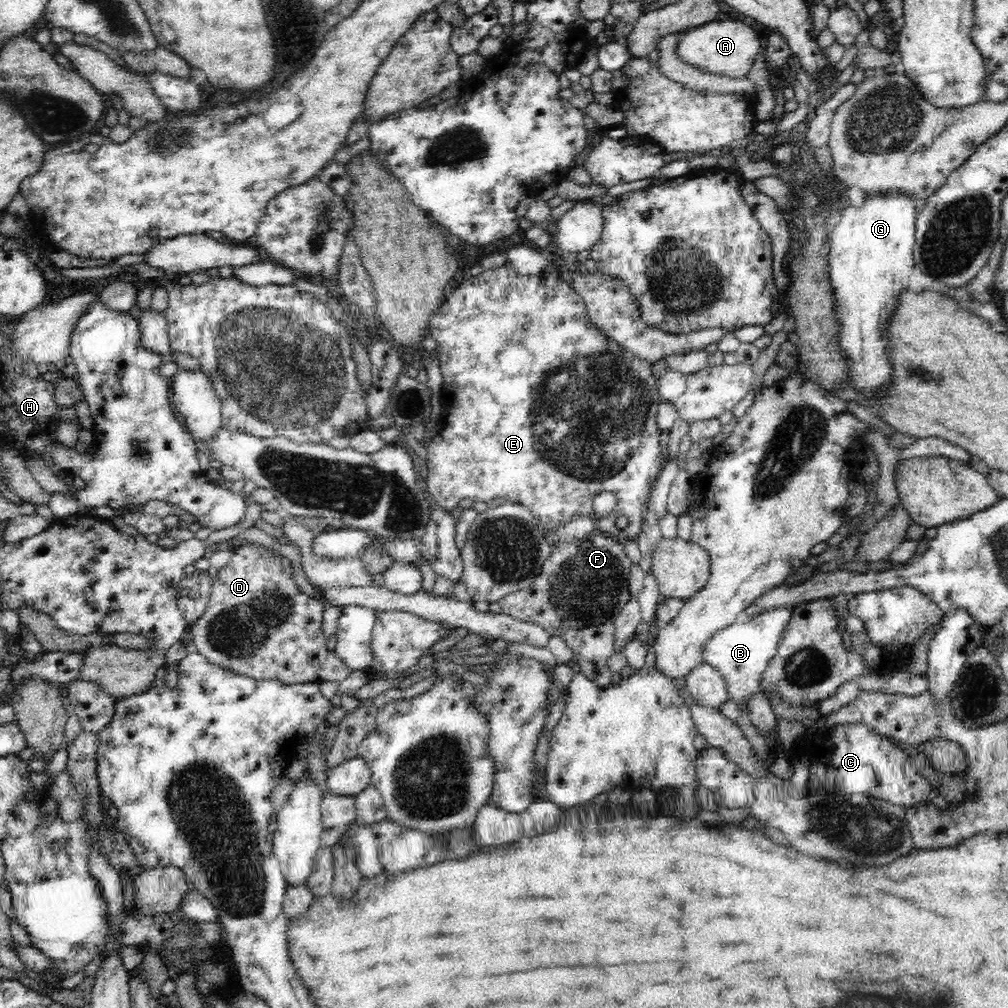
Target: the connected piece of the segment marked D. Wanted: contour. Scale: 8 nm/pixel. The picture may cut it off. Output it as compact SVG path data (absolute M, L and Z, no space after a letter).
M244 544L233 549L231 560L213 580L208 606L188 630L192 632L193 649L211 663L258 681L276 679L291 685L324 681L341 683L346 680L353 670L335 651L326 647L326 637L322 633L322 612L327 605L301 592L292 578L292 572L288 557L259 544Z

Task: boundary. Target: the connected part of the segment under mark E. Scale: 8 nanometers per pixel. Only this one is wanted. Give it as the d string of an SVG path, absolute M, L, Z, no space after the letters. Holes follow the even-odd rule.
M505 263L500 267L484 270L476 276L466 277L462 284L447 291L441 306L431 319L429 336L436 341L433 347L440 353L439 364L444 376L443 389L440 392L442 414L436 424L436 436L428 446L430 476L427 489L430 492L428 496L436 498L436 504L451 511L464 498L486 503L493 498L505 498L506 502L521 504L530 510L537 518L539 529L546 533L568 522L574 515L590 517L592 500L600 492L608 491L616 494L617 504L608 516L594 519L594 526L605 535L616 537L623 542L636 540L643 526L642 509L646 507L654 481L668 460L668 454L660 448L661 431L657 425L657 410L661 403L658 381L652 374L652 363L636 358L624 348L618 348L616 342L607 339L594 324L590 323L585 303L578 295L578 291L574 290L563 268L554 273L522 276L512 265ZM619 516L626 516L629 520L629 525L625 529L615 525Z

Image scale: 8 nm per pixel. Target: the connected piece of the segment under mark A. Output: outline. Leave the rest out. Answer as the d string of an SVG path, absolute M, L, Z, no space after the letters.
M712 20L703 23L700 28L690 29L690 32L682 34L678 45L678 58L692 64L693 67L719 74L730 78L744 78L747 76L758 53L763 50L760 45L758 32L754 30L748 20Z

